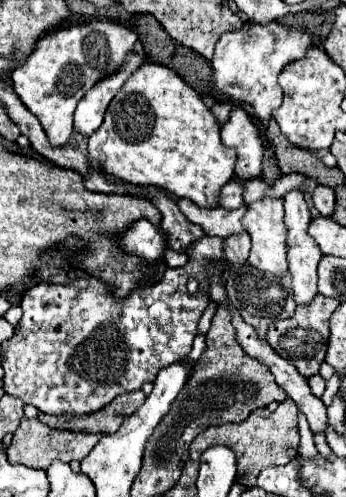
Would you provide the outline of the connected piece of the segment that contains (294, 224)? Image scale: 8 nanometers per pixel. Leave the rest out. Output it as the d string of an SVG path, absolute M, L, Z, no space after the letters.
M293 190L287 196L283 196L283 200L285 200L285 224L287 224L287 246L289 246L287 262L289 272L293 274L293 294L297 304L309 304L317 294L317 264L321 260L321 250L315 244L315 240L311 240L311 236L307 234L311 214L303 200L303 194L299 190Z

